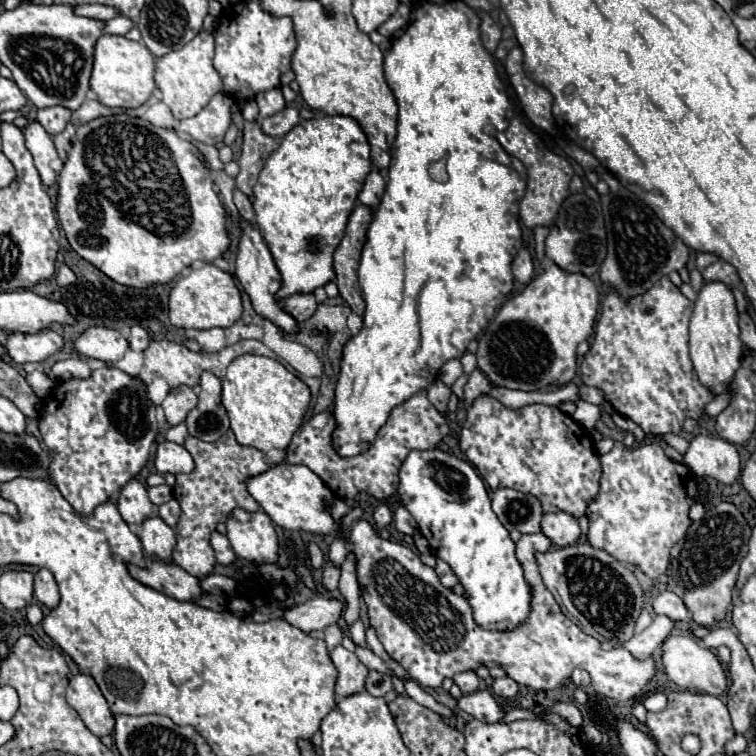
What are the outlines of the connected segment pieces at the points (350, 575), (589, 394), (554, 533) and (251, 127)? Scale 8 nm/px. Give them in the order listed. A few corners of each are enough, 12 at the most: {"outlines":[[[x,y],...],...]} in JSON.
{"outlines":[[[348,553],[342,563],[338,585],[350,625],[358,619],[360,587],[356,577],[356,555]],[[580,387],[580,397],[584,401],[600,403],[604,401],[600,389]],[[546,513],[542,533],[556,547],[574,545],[578,521],[566,513]],[[244,121],[236,187],[252,197],[266,159],[278,147],[258,121]]]}

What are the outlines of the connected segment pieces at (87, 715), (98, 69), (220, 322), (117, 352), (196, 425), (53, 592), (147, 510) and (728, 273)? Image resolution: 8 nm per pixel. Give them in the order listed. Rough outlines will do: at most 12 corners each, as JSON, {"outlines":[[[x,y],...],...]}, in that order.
{"outlines":[[[72,675],[66,699],[94,735],[114,715],[92,675]],[[102,35],[90,89],[106,107],[140,107],[154,57],[140,41]],[[194,267],[170,291],[170,323],[230,327],[242,315],[234,277]],[[88,327],[74,347],[80,355],[118,361],[128,349],[120,331]],[[204,371],[198,405],[188,413],[192,437],[212,443],[230,429],[220,379]],[[48,569],[34,575],[34,595],[46,607],[60,601],[58,585]],[[130,479],[116,495],[126,523],[140,525],[154,513],[146,487]],[[716,261],[702,273],[704,281],[722,281],[740,287],[738,271]]]}

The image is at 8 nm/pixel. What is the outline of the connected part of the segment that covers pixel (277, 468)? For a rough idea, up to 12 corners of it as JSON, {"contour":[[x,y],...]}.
{"contour":[[280,463],[246,481],[282,529],[340,529],[332,491],[306,465]]}

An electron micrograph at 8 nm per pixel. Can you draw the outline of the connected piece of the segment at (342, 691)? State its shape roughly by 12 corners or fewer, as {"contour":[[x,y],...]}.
{"contour":[[342,645],[330,653],[336,669],[336,695],[364,691],[368,669]]}

